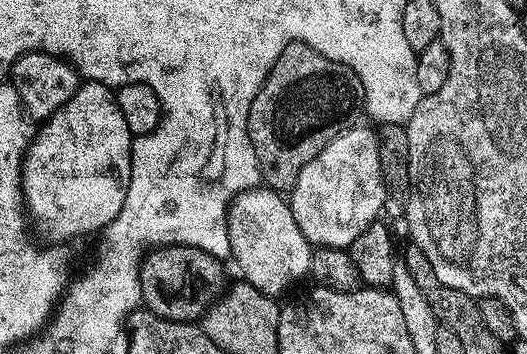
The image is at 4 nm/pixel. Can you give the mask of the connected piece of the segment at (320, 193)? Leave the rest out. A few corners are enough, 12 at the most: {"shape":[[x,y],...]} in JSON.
{"shape":[[374,129],[299,170],[289,208],[310,245],[348,249],[382,215]]}

